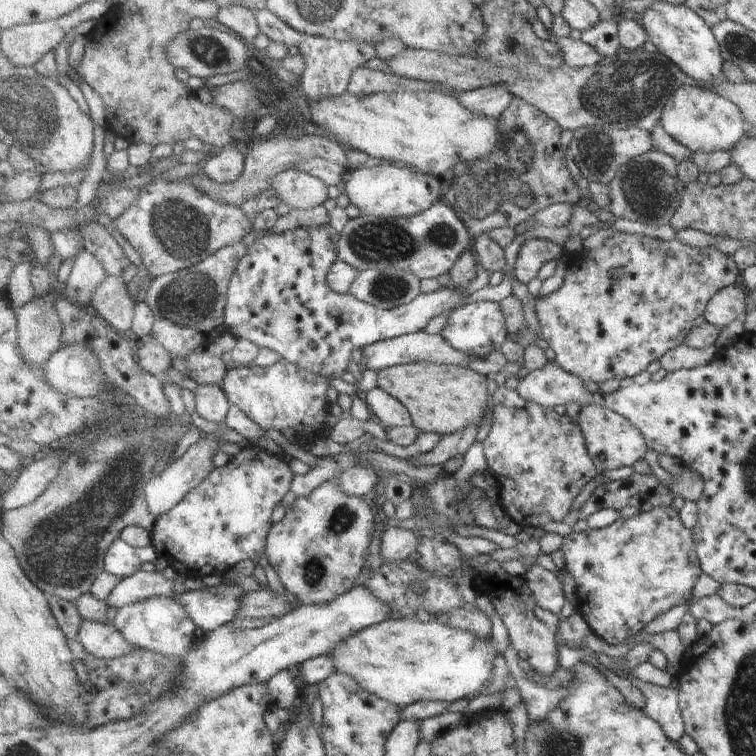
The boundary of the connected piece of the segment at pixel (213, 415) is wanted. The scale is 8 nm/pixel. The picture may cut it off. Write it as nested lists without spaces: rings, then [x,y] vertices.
[[[198,385],[194,396],[198,417],[218,424],[227,420],[231,402],[228,394],[220,386]]]

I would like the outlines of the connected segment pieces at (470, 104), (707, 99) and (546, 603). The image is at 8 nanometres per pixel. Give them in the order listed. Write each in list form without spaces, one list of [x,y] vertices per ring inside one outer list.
[[[502,86],[478,88],[456,97],[467,110],[472,110],[473,114],[483,118],[495,118],[495,120],[501,118],[514,99],[513,94]]]
[[[679,86],[664,104],[661,113],[661,128],[675,142],[692,152],[729,151],[745,135],[747,124],[731,102],[715,91],[700,86]]]
[[[532,565],[525,573],[525,577],[528,586],[536,595],[538,606],[555,614],[561,620],[560,612],[563,610],[563,604],[567,601],[561,579],[540,565]]]

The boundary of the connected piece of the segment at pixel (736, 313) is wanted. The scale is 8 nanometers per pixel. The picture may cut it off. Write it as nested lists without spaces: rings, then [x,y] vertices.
[[[734,285],[722,288],[708,301],[704,314],[706,322],[723,328],[733,320],[742,320],[746,293],[743,288]]]

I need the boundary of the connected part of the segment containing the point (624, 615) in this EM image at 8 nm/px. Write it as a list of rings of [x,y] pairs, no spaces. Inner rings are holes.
[[[659,506],[659,508],[648,510],[647,512],[640,511],[630,519],[619,519],[611,526],[602,529],[587,528],[585,531],[570,533],[563,538],[561,550],[565,558],[564,566],[566,570],[569,570],[569,574],[575,578],[575,582],[577,582],[578,606],[576,610],[584,613],[583,618],[589,622],[589,626],[591,626],[596,636],[599,636],[604,642],[613,646],[625,642],[624,640],[629,640],[634,634],[639,634],[649,622],[653,622],[657,616],[663,614],[663,612],[667,612],[667,610],[673,608],[673,606],[681,606],[681,604],[688,602],[689,598],[692,598],[691,589],[693,588],[693,584],[695,584],[697,576],[701,574],[692,531],[687,530],[687,528],[679,522],[678,512],[671,506]]]

